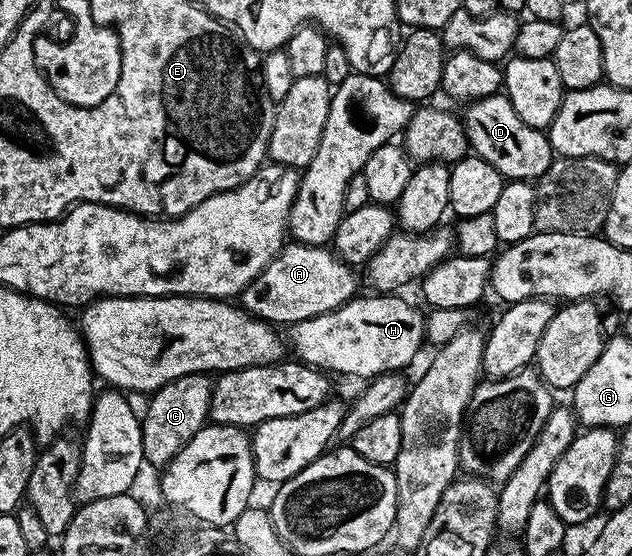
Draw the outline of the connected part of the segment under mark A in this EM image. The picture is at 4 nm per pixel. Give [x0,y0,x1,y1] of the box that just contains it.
[241,244,356,327]

